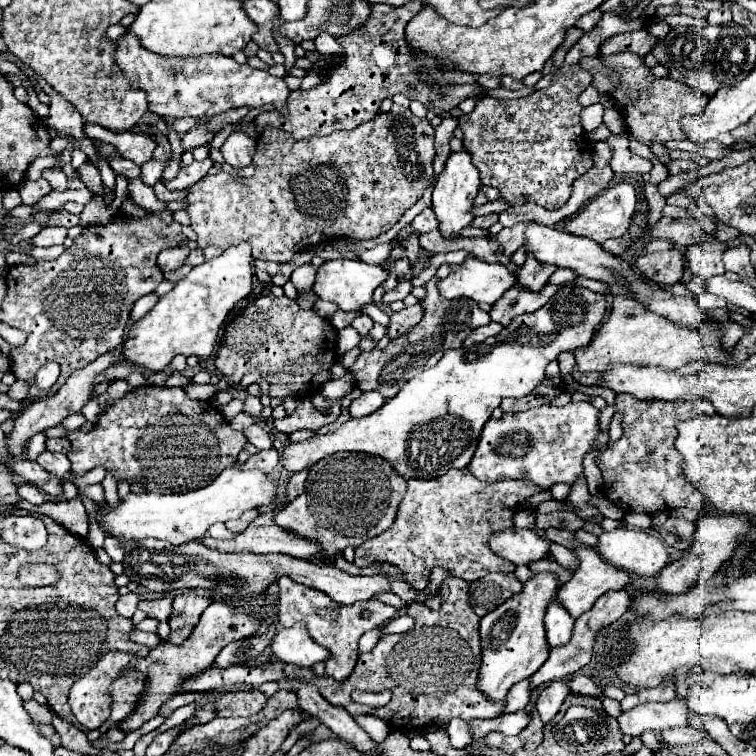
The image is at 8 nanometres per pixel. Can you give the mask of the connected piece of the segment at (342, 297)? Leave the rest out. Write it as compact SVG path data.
M327 260L317 268L317 278L313 292L327 302L335 302L341 310L359 310L373 300L373 290L387 280L387 270L383 266L373 266L357 260Z

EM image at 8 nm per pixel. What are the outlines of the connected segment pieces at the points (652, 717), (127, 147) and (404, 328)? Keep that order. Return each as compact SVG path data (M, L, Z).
M675 698L671 702L649 702L649 704L637 704L635 708L623 712L617 722L623 734L629 736L641 736L647 730L663 732L675 726L687 724L687 712L683 700Z
M84 122L83 132L90 139L98 139L108 144L113 144L123 158L133 160L135 164L145 164L153 150L157 148L157 142L153 134L135 134L135 132L113 132L98 124Z
M415 304L411 308L403 308L399 312L393 312L391 322L389 322L389 338L397 338L397 336L409 332L409 328L419 324L421 318L423 318L421 304Z

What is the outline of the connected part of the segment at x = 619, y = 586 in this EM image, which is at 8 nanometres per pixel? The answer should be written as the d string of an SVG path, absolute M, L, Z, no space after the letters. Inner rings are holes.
M549 528L549 530L547 530L547 536L549 536L549 540L565 546L567 550L571 550L571 552L579 558L579 568L573 572L573 578L571 578L567 584L563 584L563 586L559 588L559 594L557 594L557 600L567 608L567 612L569 612L573 618L579 618L581 614L585 614L585 610L589 610L589 608L597 602L597 598L601 598L605 592L609 592L609 590L623 590L623 588L627 588L627 586L631 584L631 576L629 576L627 572L617 570L615 566L607 564L607 562L595 552L595 548L585 546L585 544L579 544L573 532Z

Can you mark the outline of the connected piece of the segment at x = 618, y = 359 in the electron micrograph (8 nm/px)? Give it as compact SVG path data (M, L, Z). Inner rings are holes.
M615 296L609 320L595 332L589 346L573 352L577 370L587 372L601 372L609 370L611 364L633 364L633 366L661 366L665 370L681 368L691 360L729 360L731 352L721 348L719 328L705 326L701 330L685 330L671 324L667 318L649 312L641 302L625 296Z

